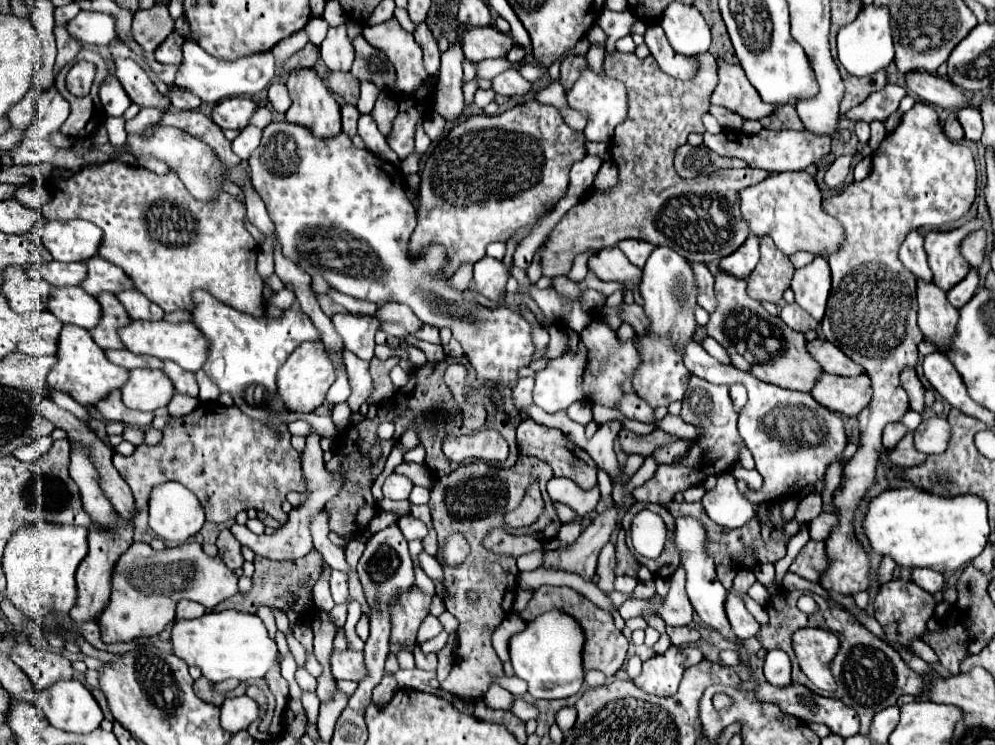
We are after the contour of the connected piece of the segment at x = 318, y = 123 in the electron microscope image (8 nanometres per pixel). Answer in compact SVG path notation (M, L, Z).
M303 69L299 73L291 73L287 77L287 87L293 99L293 105L287 111L287 121L307 127L309 131L313 131L315 137L319 139L331 139L335 135L341 133L341 115L339 115L339 103L333 99L333 95L329 93L327 85L323 83L321 77L317 77L315 71L311 69Z

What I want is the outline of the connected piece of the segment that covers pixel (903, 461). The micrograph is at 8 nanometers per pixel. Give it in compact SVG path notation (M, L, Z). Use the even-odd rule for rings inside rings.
M909 431L893 451L889 451L889 459L895 463L895 465L901 465L901 467L915 467L919 463L923 463L927 459L927 455L923 455L921 451L915 449L913 445L913 431Z

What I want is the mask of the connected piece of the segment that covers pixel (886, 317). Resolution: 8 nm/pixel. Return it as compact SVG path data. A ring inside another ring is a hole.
M915 103L913 109L909 109L901 125L887 135L887 139L879 145L879 149L873 155L873 169L867 179L851 183L843 193L823 199L823 211L835 217L845 227L845 243L835 251L829 253L825 259L833 273L833 289L831 289L831 303L827 303L827 313L821 321L823 335L835 343L851 361L859 363L865 373L871 379L873 397L871 403L859 413L859 441L861 447L857 453L847 461L841 485L833 493L833 507L837 515L837 527L831 529L829 537L825 539L827 557L832 558L829 567L823 571L819 579L819 585L843 593L843 595L855 595L859 591L867 591L871 583L871 563L868 555L863 551L861 543L855 537L853 519L859 503L865 499L867 491L875 483L875 469L881 455L881 431L887 423L899 421L905 411L909 409L909 399L905 389L899 383L899 373L903 367L915 367L917 365L917 345L923 341L923 335L917 327L917 285L915 277L905 271L901 265L897 251L903 239L909 235L909 231L919 231L921 227L939 227L949 225L959 219L963 219L973 201L977 191L977 171L975 171L975 159L967 145L955 143L947 139L941 131L939 117L935 109L927 103Z

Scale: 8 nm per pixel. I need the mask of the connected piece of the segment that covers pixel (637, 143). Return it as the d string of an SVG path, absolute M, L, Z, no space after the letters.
M707 51L707 53L695 55L693 59L699 59L699 71L697 71L695 79L679 81L679 79L671 79L671 75L663 73L651 55L645 59L639 59L637 55L625 55L625 53L615 53L611 57L605 57L605 75L623 81L627 87L627 93L629 93L627 119L617 125L610 148L612 161L618 168L619 182L609 191L593 189L591 195L587 195L575 207L571 207L563 215L563 219L553 227L549 237L539 247L541 269L543 269L545 277L565 275L565 273L569 273L573 259L579 253L585 253L589 249L615 247L623 239L639 239L639 241L647 241L651 245L665 245L665 247L671 247L673 251L677 251L687 261L701 261L701 263L719 261L719 259L731 255L733 251L737 251L745 243L749 229L747 229L747 223L739 215L737 195L741 189L763 181L767 177L767 171L751 169L751 167L723 169L723 171L717 171L713 177L681 179L673 169L673 155L679 145L687 143L689 133L705 133L701 117L703 117L703 113L707 113L709 95L717 87L715 57Z

